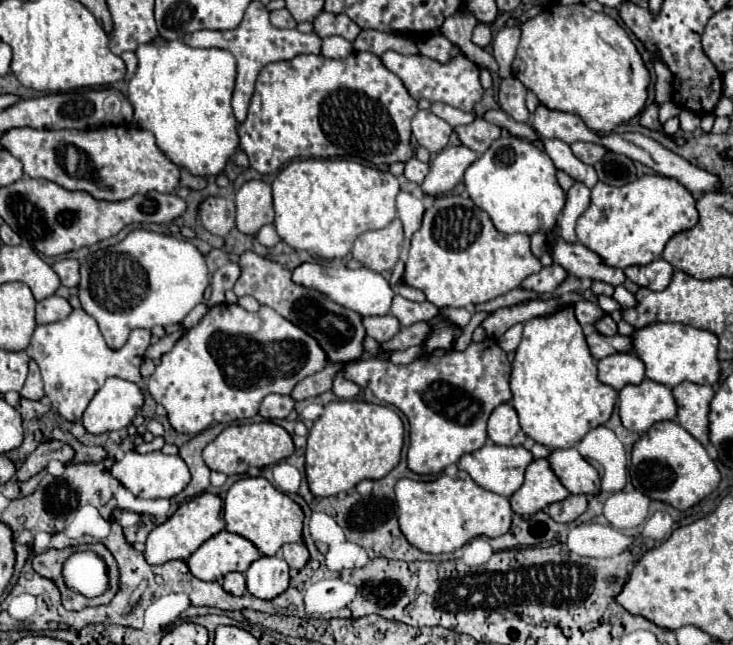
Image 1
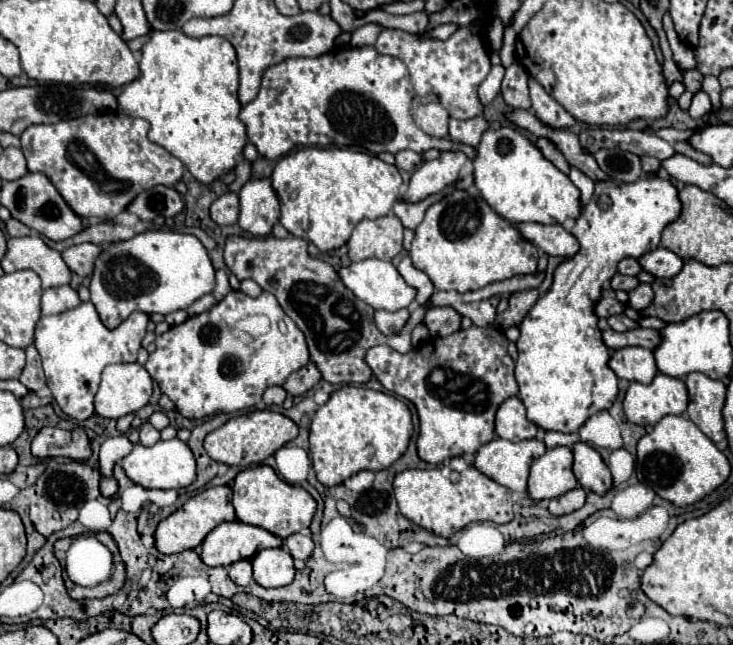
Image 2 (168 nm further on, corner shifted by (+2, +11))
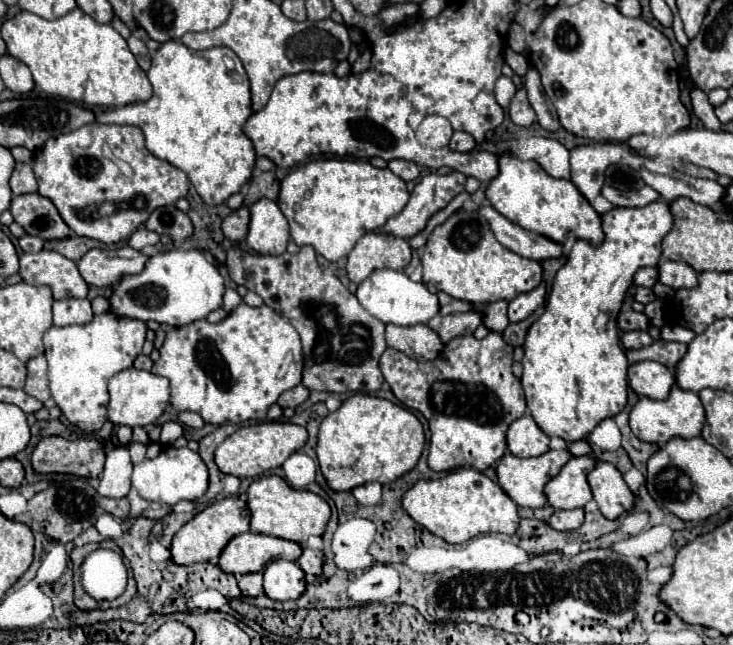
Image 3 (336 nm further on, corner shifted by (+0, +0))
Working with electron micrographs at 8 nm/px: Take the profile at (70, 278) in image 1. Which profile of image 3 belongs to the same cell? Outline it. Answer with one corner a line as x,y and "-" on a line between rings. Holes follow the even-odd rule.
129,245
121,249
91,249
77,263
79,273
89,285
111,287
117,285
125,275
137,275
143,271
149,257

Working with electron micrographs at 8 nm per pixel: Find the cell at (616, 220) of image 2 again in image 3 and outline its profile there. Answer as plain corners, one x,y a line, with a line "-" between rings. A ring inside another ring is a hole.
663,201
649,203
645,207
615,207
601,215
605,241
599,247
579,239
575,241
567,263
557,271
545,313
529,327
527,339
523,343
523,377
521,385
525,389
527,407
537,421
537,425
549,437
561,437
565,441
585,439
599,421
615,417
627,405
627,355
619,343
617,317
625,299
627,289
633,283
633,275
643,265
655,267
661,259
661,241
671,231
673,215
669,205

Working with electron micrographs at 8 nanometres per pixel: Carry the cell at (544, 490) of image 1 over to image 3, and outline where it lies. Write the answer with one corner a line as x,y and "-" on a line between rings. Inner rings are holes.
571,457
561,473
545,485
545,495
555,509
583,509
593,499
587,473
597,465
593,457

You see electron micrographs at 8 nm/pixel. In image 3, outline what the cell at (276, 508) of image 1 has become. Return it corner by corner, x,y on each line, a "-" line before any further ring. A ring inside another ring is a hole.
269,475
269,477
261,477
253,481
247,495
249,495
247,503
251,511
251,531
253,533
273,535
273,537
281,537
281,539
289,539
299,545
305,545
307,537
323,535
327,521
331,517
329,503
323,497
311,491
293,489
279,475

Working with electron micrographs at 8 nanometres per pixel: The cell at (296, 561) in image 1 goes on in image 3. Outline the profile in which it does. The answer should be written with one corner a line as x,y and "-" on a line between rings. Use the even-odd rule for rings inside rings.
305,549
303,555
297,559
299,567
309,575
321,575
323,561
325,561
323,551
315,551
315,549

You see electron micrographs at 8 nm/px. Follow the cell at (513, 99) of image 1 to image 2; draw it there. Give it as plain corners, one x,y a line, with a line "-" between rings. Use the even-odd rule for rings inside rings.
511,64
505,70
505,78
501,84
501,96
507,106
523,108
523,110
531,108
527,80
529,80
529,74
525,72
525,68
521,64

